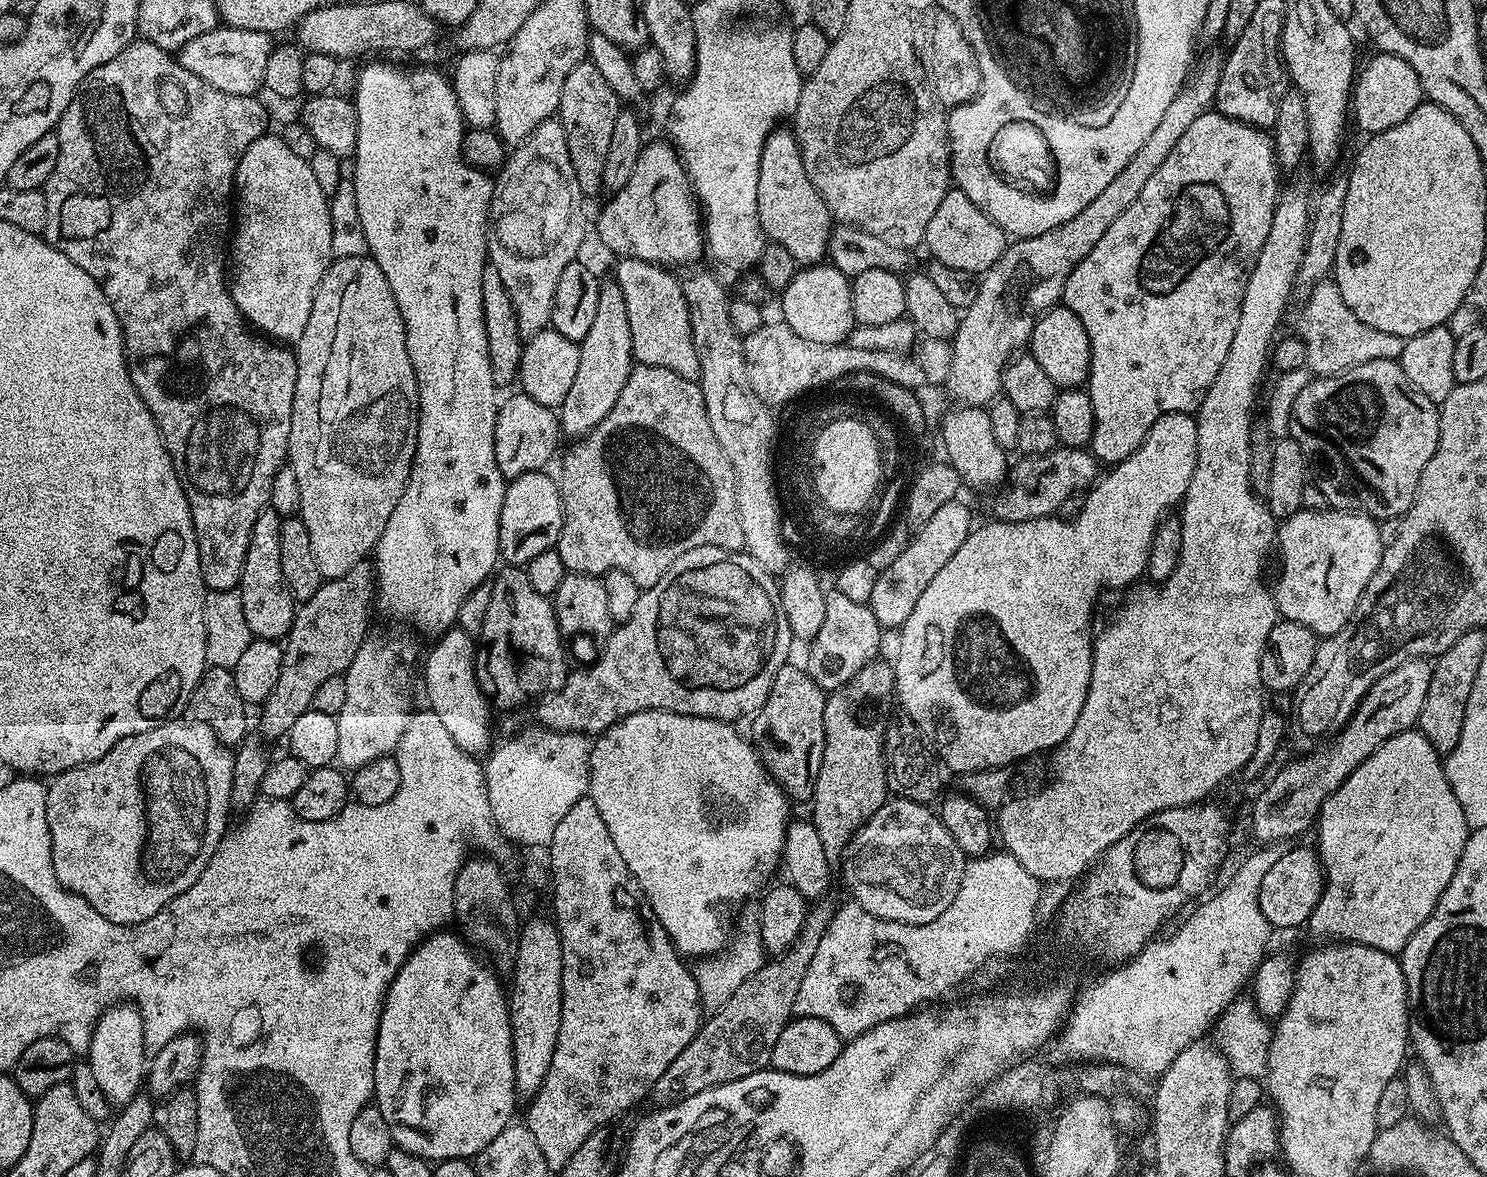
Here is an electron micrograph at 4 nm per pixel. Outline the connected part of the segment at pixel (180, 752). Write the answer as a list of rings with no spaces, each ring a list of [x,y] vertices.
[[[177,718],[166,724],[160,724],[157,728],[146,730],[142,734],[122,738],[101,760],[59,773],[47,785],[48,797],[46,798],[46,822],[50,830],[52,861],[58,882],[67,892],[80,896],[90,906],[94,906],[94,910],[102,914],[102,918],[115,924],[145,924],[150,918],[158,916],[174,897],[190,890],[190,886],[194,886],[198,874],[202,874],[206,862],[210,862],[220,841],[229,831],[228,808],[233,807],[232,775],[235,761],[233,749],[223,744],[214,734],[214,730],[210,730],[210,726]]]

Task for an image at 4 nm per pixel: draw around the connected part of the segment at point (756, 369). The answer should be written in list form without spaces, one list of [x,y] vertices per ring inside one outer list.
[[[765,322],[758,330],[754,330],[754,334],[743,337],[743,341],[748,381],[754,394],[769,406],[784,404],[795,396],[803,397],[813,389],[833,383],[851,371],[869,371],[870,374],[880,375],[911,390],[919,390],[923,384],[943,385],[950,374],[952,362],[952,345],[947,340],[921,339],[911,354],[862,350],[851,342],[806,342],[806,338],[798,338],[798,334],[794,334],[794,330],[790,330],[783,322]]]

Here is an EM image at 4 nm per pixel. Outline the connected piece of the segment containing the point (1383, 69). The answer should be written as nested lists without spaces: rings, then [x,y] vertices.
[[[1377,51],[1368,61],[1363,61],[1354,81],[1350,116],[1364,134],[1375,134],[1382,130],[1390,130],[1390,126],[1398,126],[1398,122],[1406,122],[1410,114],[1422,102],[1420,79],[1418,74],[1402,58],[1389,52]]]

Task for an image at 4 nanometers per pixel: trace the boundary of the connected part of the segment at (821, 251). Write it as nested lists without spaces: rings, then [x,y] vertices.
[[[777,126],[766,138],[766,146],[762,150],[762,162],[758,166],[758,218],[765,237],[771,243],[790,250],[797,265],[807,266],[819,264],[827,257],[828,239],[834,227],[834,217],[828,211],[826,202],[818,194],[814,182],[810,182],[810,174],[806,174],[806,166],[802,166],[802,154],[796,141],[795,131],[791,127]]]

